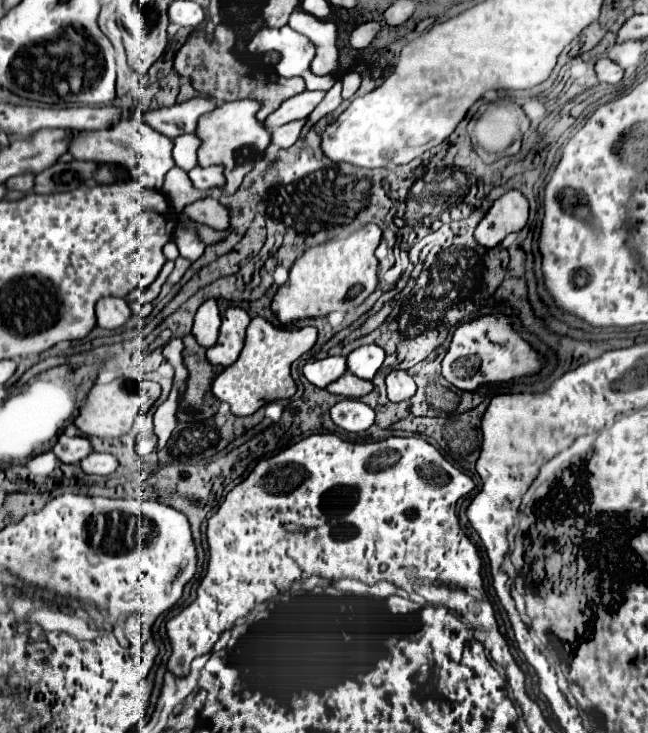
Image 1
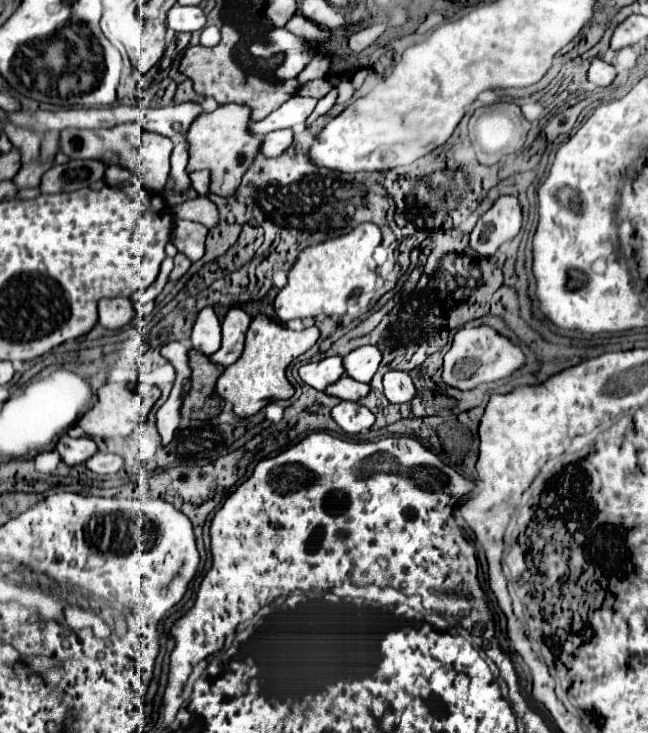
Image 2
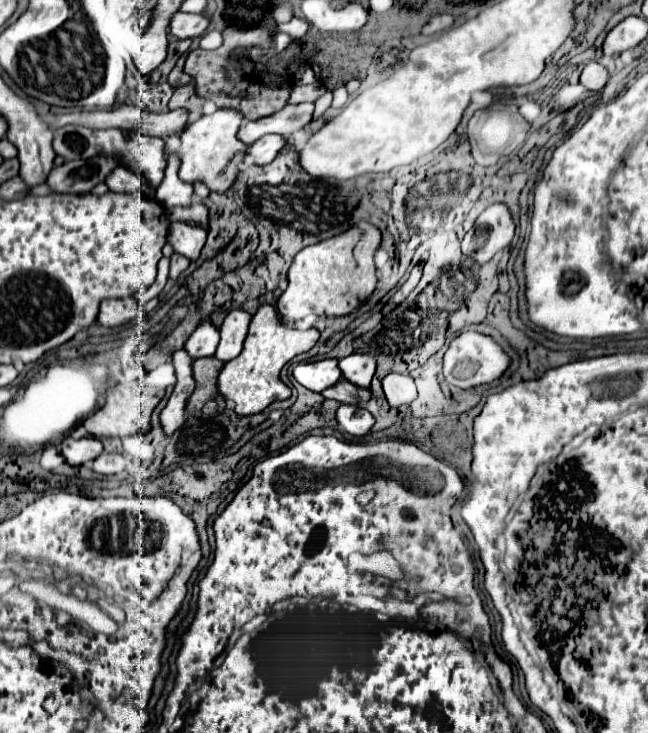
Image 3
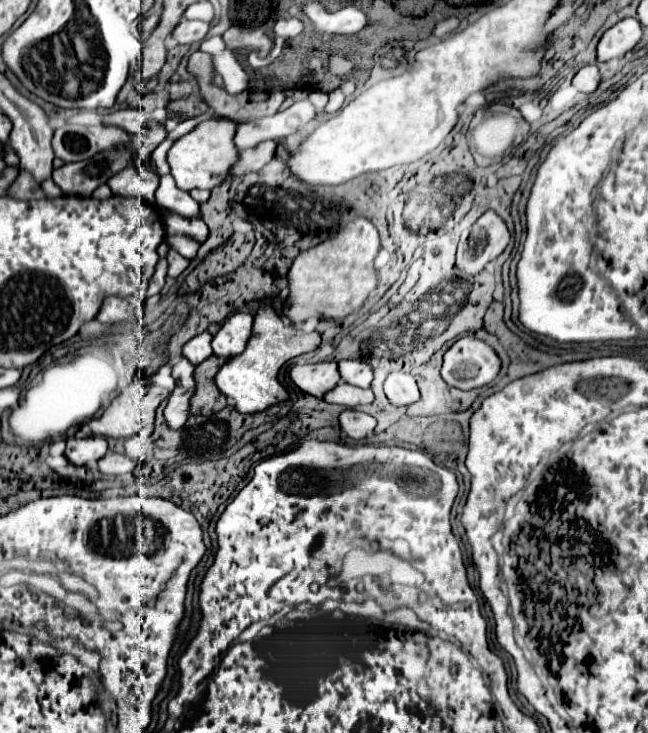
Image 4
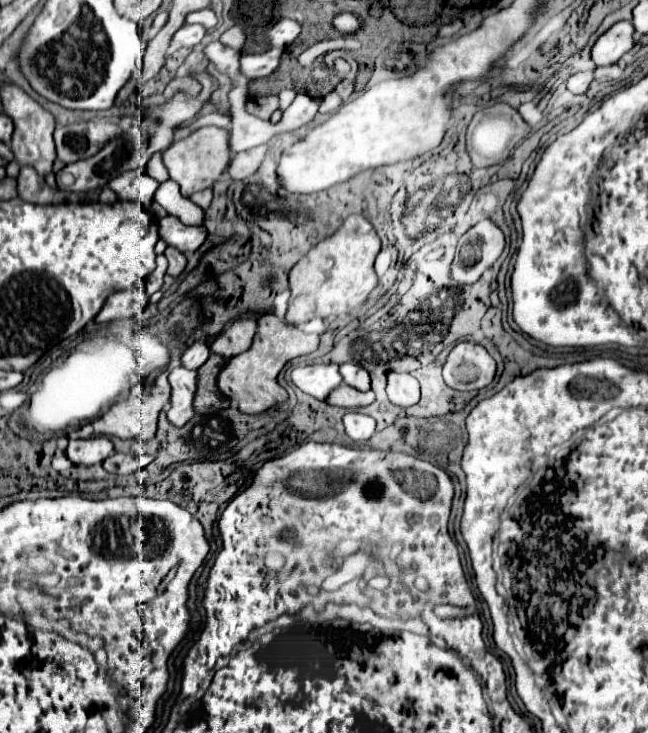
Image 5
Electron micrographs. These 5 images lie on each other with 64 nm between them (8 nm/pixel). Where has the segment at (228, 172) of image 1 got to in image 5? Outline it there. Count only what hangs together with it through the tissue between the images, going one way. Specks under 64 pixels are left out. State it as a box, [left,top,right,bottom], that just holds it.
[162,126,230,196]

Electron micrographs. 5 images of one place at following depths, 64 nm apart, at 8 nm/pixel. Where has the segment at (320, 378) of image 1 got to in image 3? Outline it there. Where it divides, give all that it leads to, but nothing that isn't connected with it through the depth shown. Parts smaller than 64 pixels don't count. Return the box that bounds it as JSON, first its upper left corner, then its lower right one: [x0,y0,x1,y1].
[294,358,342,392]

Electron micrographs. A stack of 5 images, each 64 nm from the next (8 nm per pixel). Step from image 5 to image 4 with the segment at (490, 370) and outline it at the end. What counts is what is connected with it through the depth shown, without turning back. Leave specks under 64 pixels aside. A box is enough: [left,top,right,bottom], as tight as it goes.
[442,334,500,390]

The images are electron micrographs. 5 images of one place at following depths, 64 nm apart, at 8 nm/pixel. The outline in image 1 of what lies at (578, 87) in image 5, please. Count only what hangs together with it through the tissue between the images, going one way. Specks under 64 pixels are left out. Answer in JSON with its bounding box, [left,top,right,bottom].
[596,58,624,84]

